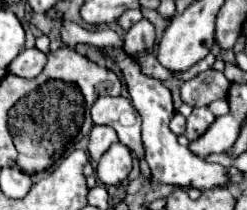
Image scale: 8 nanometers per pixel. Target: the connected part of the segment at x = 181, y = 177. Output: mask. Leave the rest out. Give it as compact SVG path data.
M103 47L101 53L105 57L109 57L119 67L119 71L123 71L123 79L127 83L131 103L143 119L143 147L145 147L145 161L147 161L149 171L151 171L151 179L161 181L165 185L195 187L195 189L201 189L201 191L225 185L227 183L225 167L217 165L217 163L209 163L209 161L193 155L187 147L179 145L177 135L169 129L169 121L175 115L171 91L159 79L147 77L141 71L141 67L137 65L137 61L123 47Z

